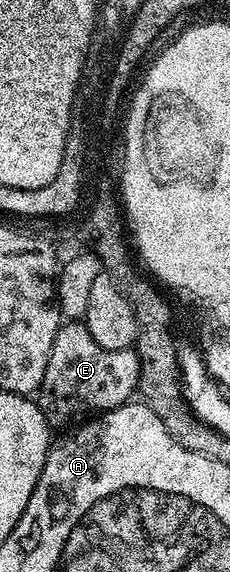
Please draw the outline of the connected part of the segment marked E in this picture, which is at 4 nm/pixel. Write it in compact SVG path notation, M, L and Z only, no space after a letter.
M65 321L50 348L46 376L38 391L38 405L49 427L71 427L85 416L99 416L133 401L139 385L140 358L135 349L102 348L94 341L94 336L90 336L83 321Z

